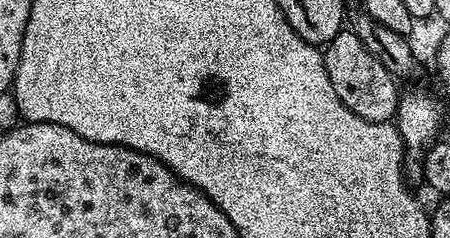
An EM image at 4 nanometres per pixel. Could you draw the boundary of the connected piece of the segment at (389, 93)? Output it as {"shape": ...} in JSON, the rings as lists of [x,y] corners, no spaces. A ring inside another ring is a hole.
{"shape":[[[343,31],[335,35],[329,44],[324,46],[325,66],[327,75],[331,78],[331,87],[335,87],[335,95],[343,99],[346,107],[351,107],[355,115],[360,115],[362,119],[368,121],[388,121],[392,122],[397,115],[397,103],[399,100],[398,82],[393,74],[363,47],[363,43],[358,39],[357,34],[352,31]]]}

